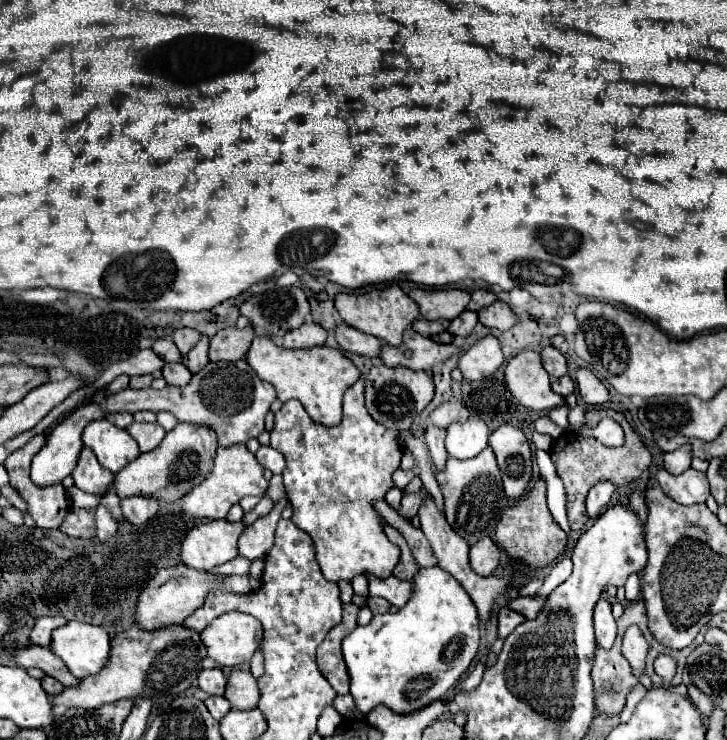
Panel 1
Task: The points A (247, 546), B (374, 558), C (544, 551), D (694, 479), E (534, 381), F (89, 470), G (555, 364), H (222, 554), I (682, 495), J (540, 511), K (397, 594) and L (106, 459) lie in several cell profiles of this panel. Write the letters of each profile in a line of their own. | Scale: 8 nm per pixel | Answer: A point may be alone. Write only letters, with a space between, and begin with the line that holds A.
A
B
C J
D I
E
F
G
H
K
L

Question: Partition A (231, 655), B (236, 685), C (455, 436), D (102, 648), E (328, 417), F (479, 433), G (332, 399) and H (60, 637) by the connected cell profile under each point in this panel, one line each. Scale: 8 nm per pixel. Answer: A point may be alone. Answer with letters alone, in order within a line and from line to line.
A
B
C F
D H
E G

